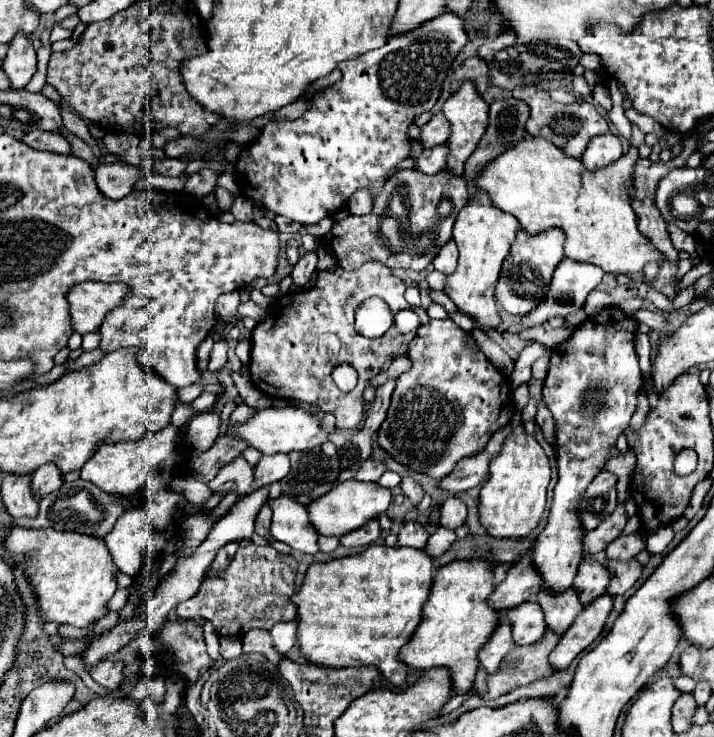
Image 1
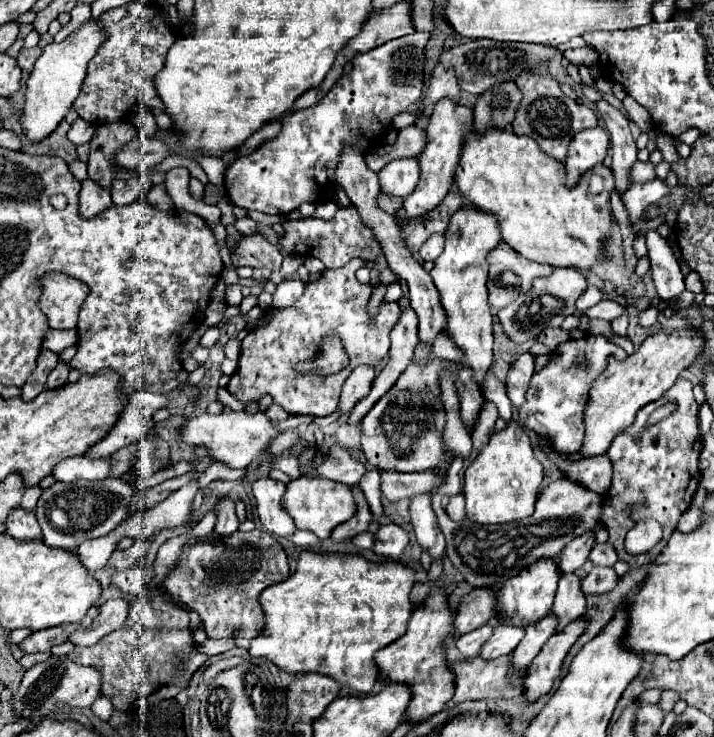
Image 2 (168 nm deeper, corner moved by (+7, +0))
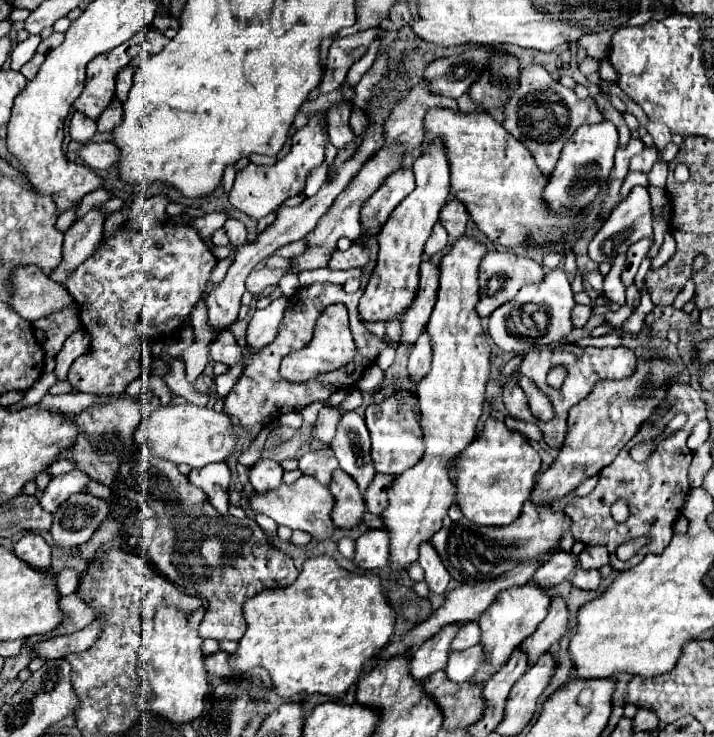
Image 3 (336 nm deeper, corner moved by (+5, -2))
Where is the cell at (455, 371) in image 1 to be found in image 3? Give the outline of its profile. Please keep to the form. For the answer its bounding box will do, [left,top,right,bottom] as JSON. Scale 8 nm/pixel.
[366,392,424,474]

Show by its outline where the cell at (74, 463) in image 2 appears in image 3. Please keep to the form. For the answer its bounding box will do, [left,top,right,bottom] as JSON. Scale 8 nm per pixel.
[38,470,90,512]

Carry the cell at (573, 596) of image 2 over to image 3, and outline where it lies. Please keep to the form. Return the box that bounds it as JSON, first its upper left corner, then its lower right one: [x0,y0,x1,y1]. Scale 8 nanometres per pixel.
[520,598,570,666]

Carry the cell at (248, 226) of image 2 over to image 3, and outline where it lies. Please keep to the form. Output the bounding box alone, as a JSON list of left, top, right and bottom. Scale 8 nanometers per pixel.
[224,218,248,246]

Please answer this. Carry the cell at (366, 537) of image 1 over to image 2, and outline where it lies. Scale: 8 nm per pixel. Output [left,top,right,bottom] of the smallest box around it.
[330,486,372,542]

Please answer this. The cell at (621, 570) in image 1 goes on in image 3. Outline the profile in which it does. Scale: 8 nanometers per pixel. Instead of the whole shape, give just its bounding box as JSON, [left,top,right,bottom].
[570,570,602,590]

